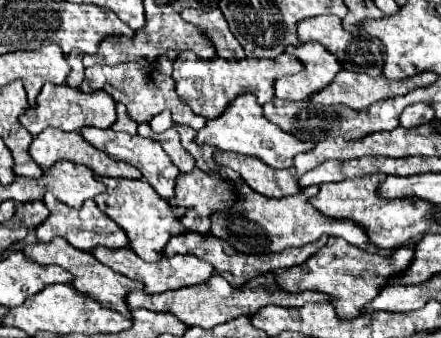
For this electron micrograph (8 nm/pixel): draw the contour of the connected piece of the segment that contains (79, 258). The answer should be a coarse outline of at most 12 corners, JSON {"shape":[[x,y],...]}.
{"shape":[[63,237],[27,245],[41,265],[61,265],[75,275],[77,291],[131,317],[127,291],[141,281],[115,273]]}

